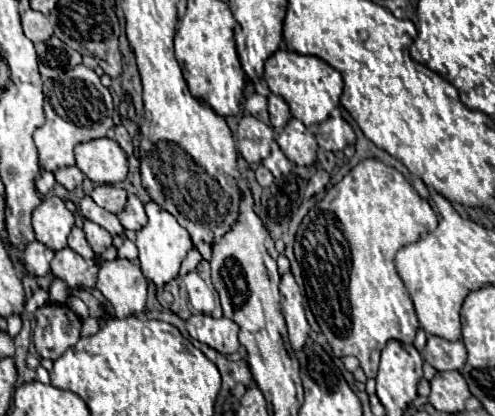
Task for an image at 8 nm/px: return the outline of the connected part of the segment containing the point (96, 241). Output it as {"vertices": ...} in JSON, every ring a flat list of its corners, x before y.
{"vertices":[[84,218,82,230,84,230,84,234,86,234,88,244,92,246,92,250,94,250,96,254,102,254,108,246,112,246,112,236,110,236,110,232,106,232,106,228,94,224,92,220,86,220,86,218]]}

